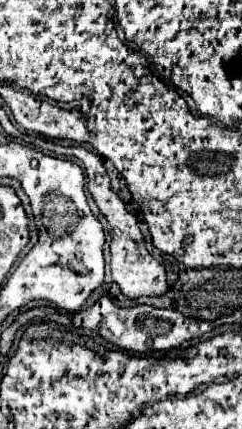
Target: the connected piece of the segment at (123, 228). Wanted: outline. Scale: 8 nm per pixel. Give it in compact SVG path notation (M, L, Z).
M60 145L60 155L64 157L76 157L88 173L88 191L94 197L100 213L106 217L108 225L112 227L112 245L110 245L110 269L112 269L112 279L114 283L122 289L124 295L128 297L142 297L142 295L164 295L168 291L166 285L166 273L164 267L146 251L144 247L144 237L138 227L138 219L126 211L122 199L110 189L110 179L106 175L106 169L100 161L100 157L84 147L62 147Z

